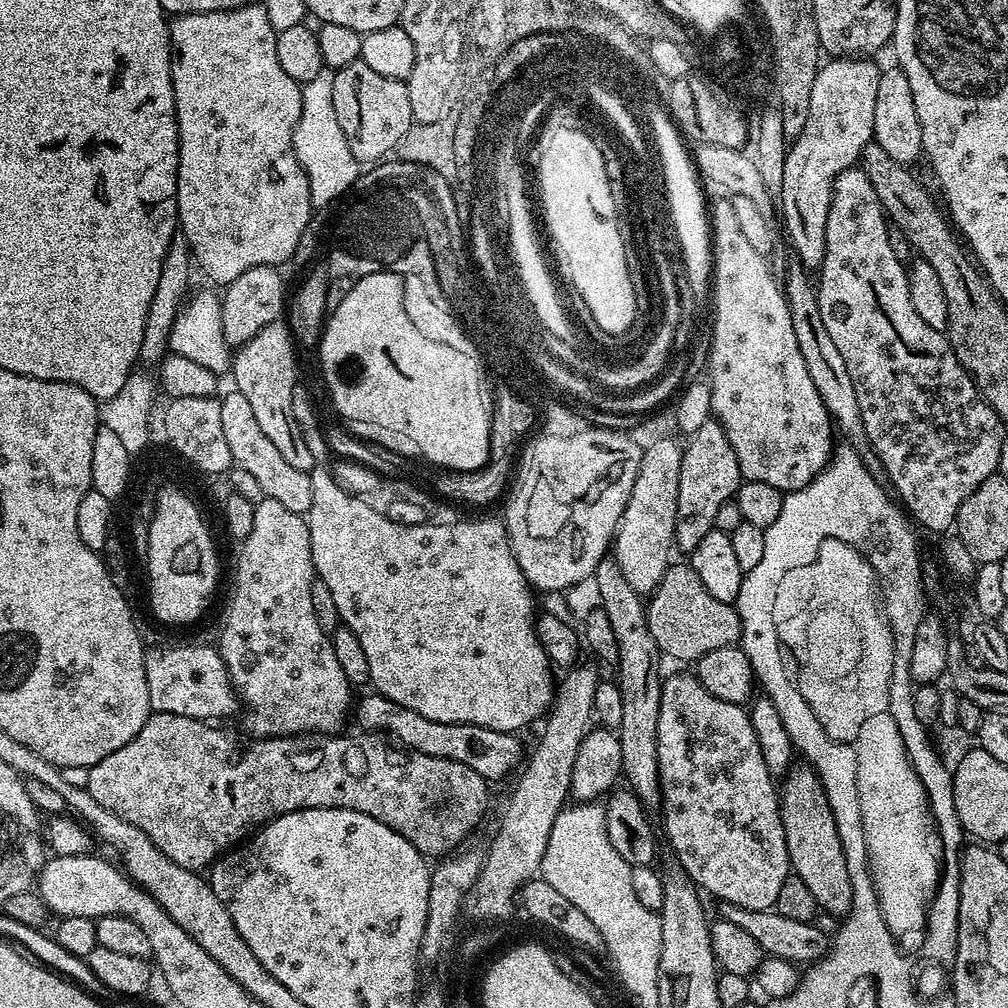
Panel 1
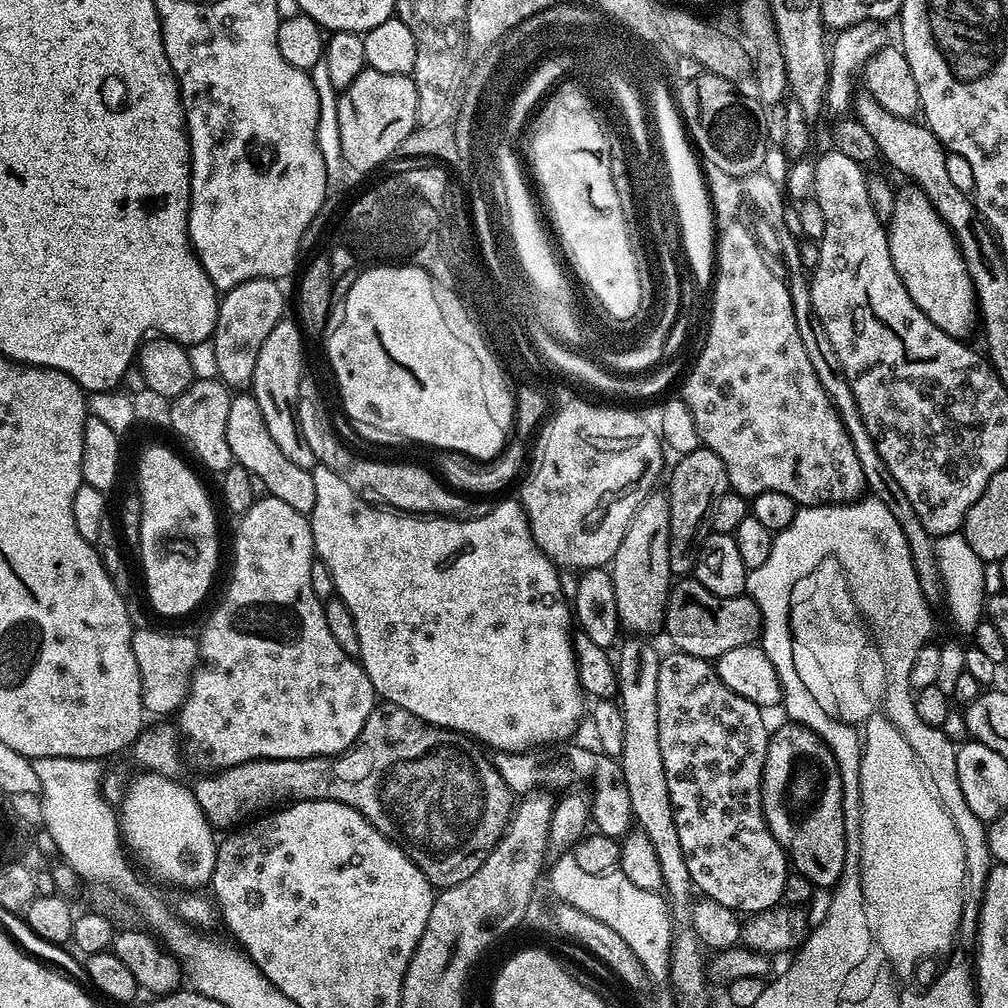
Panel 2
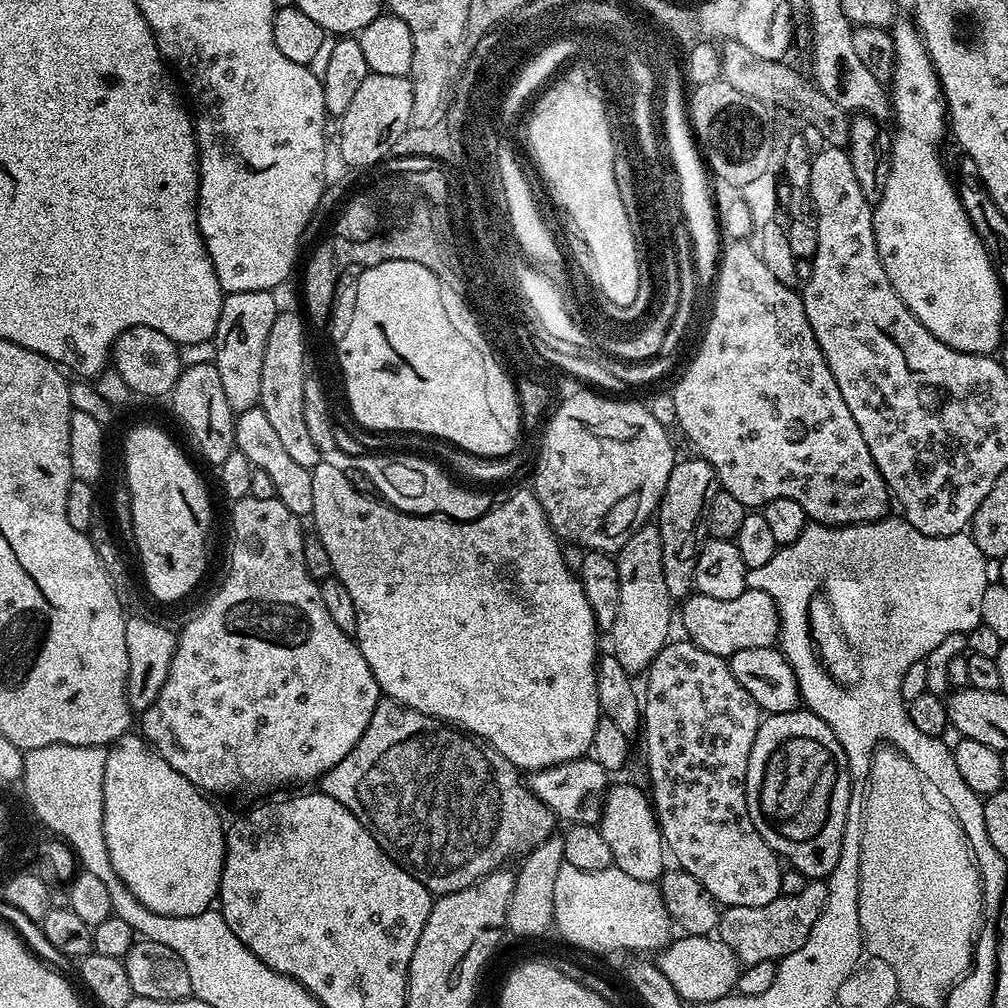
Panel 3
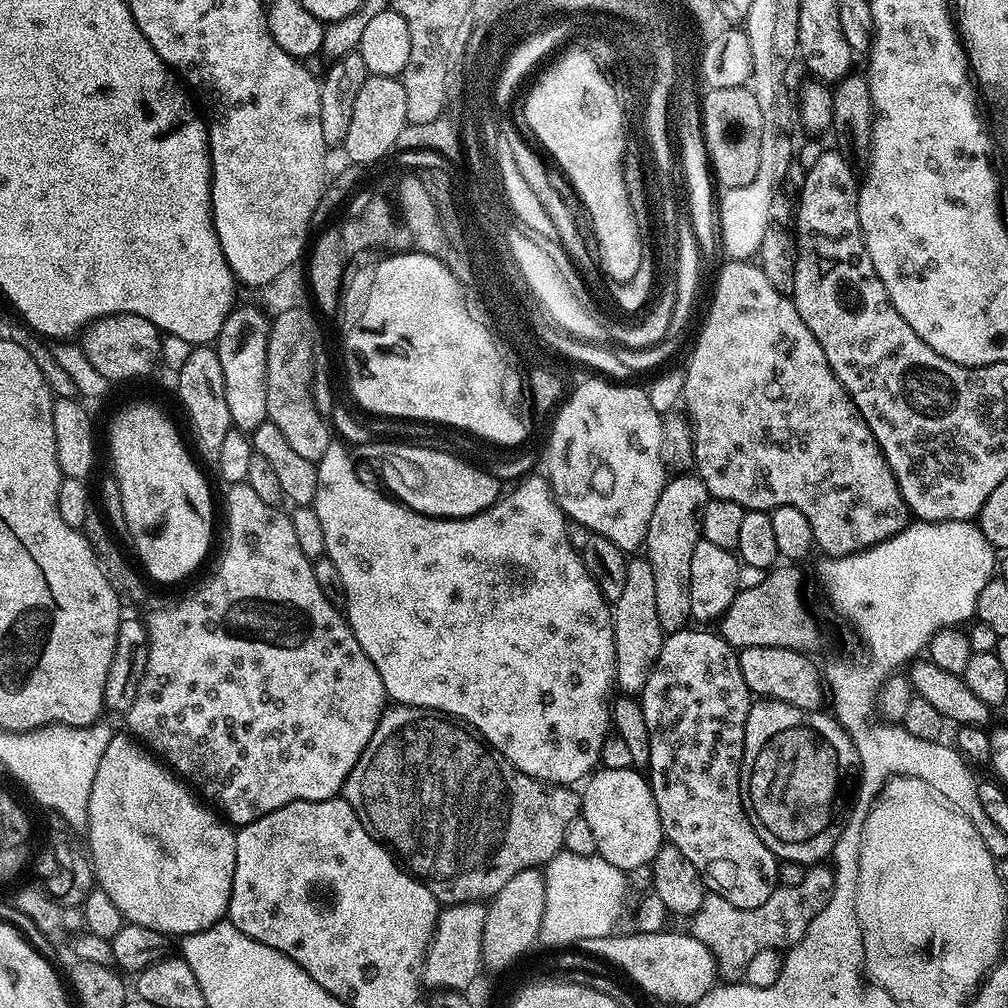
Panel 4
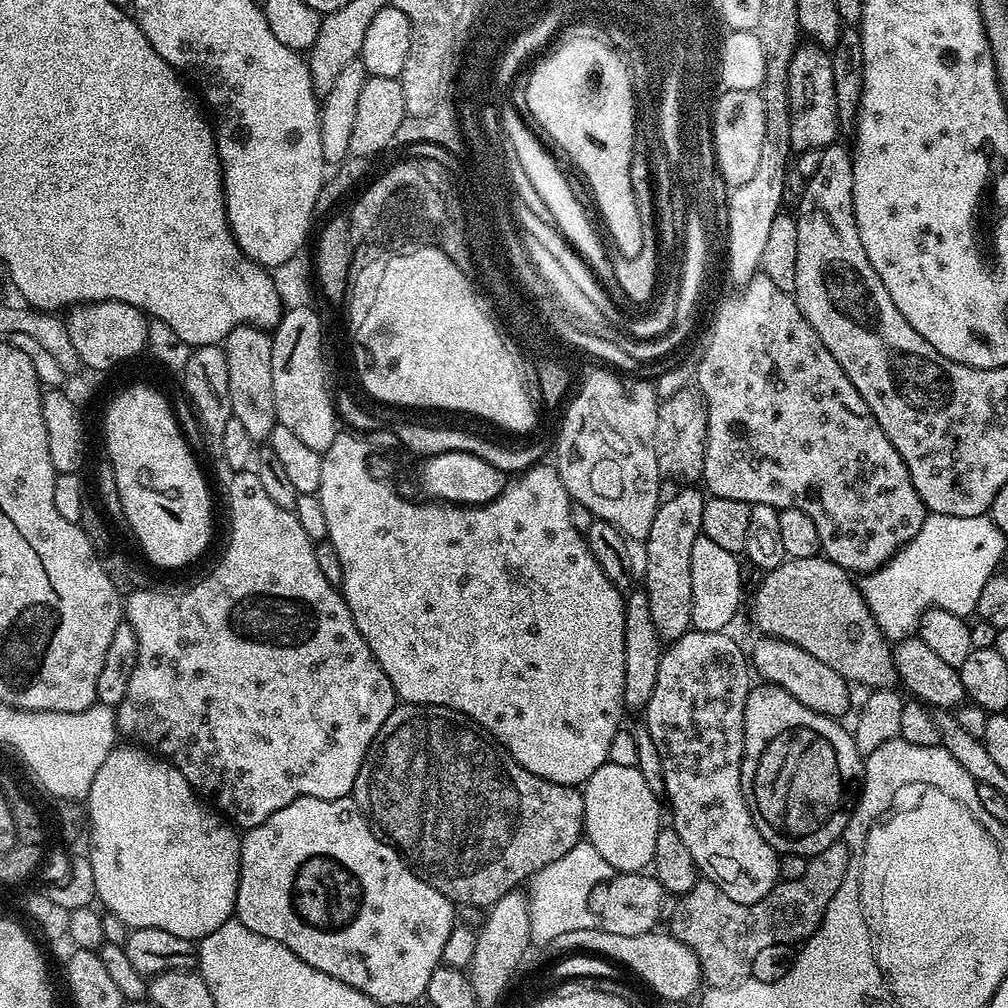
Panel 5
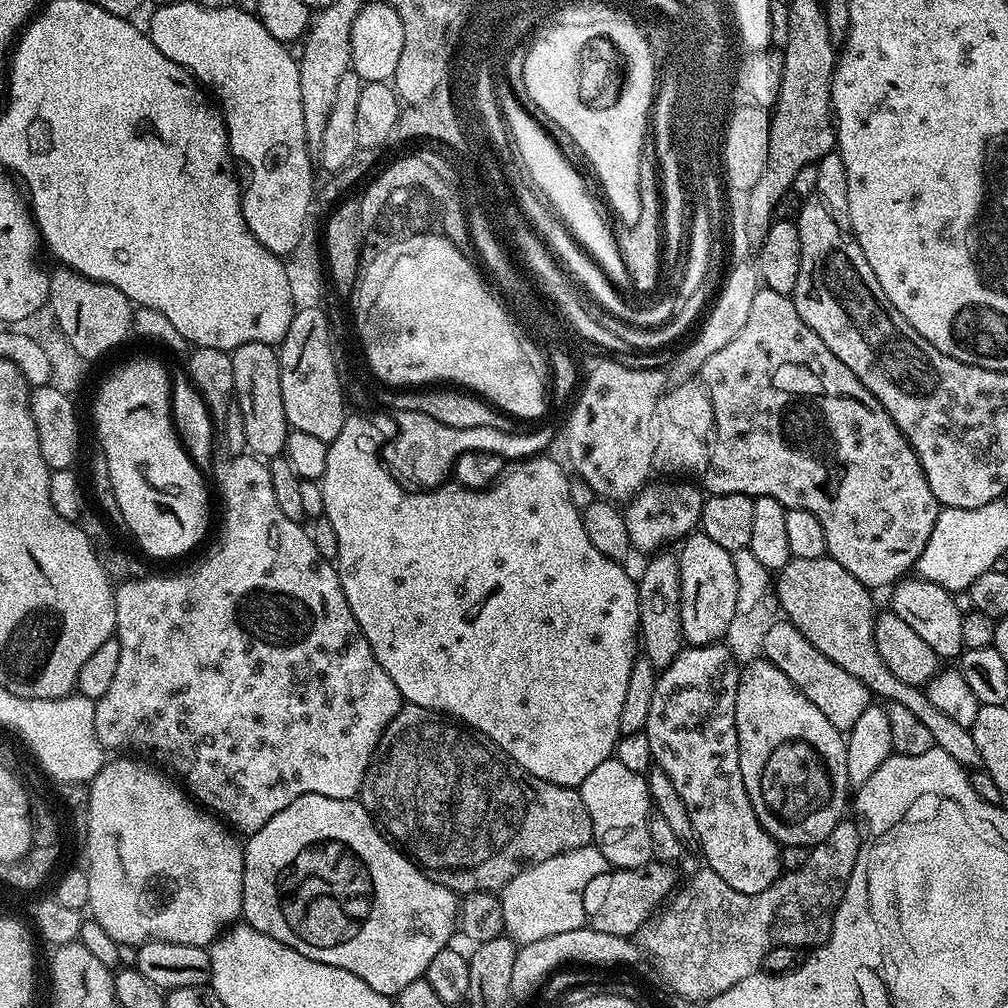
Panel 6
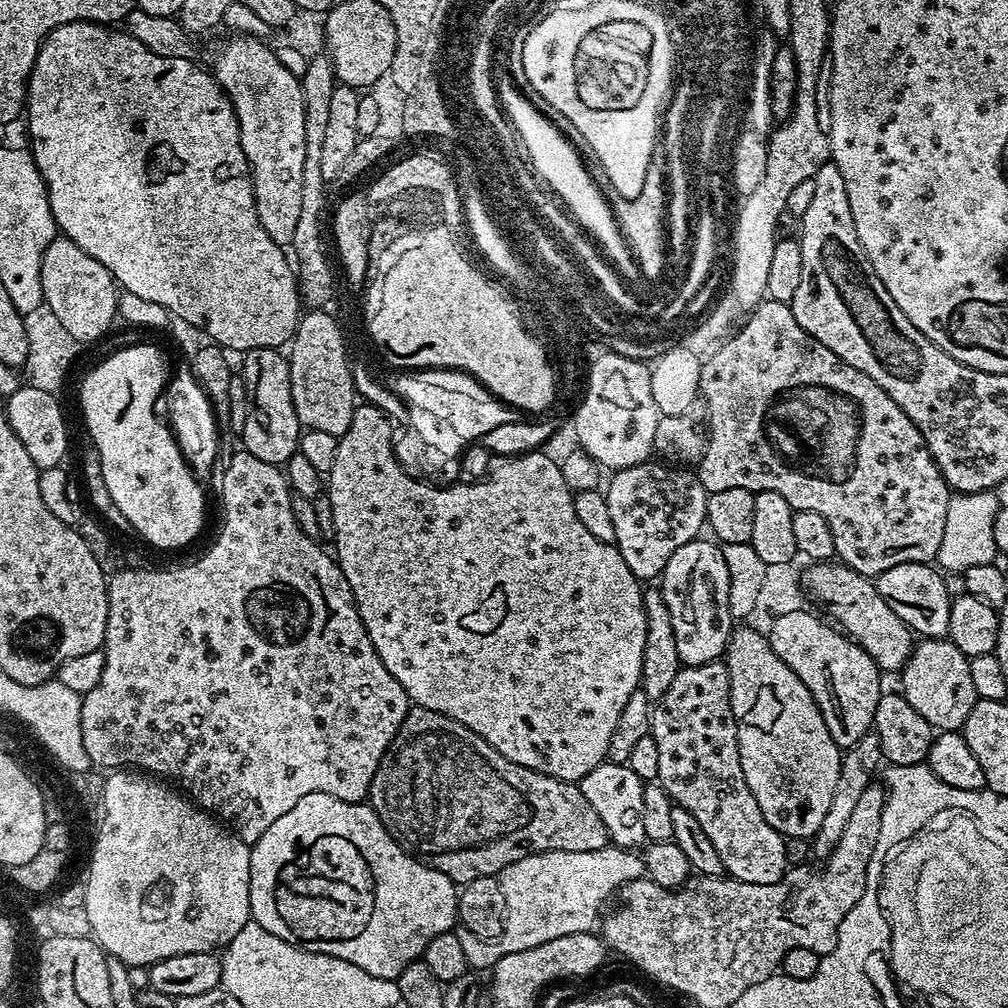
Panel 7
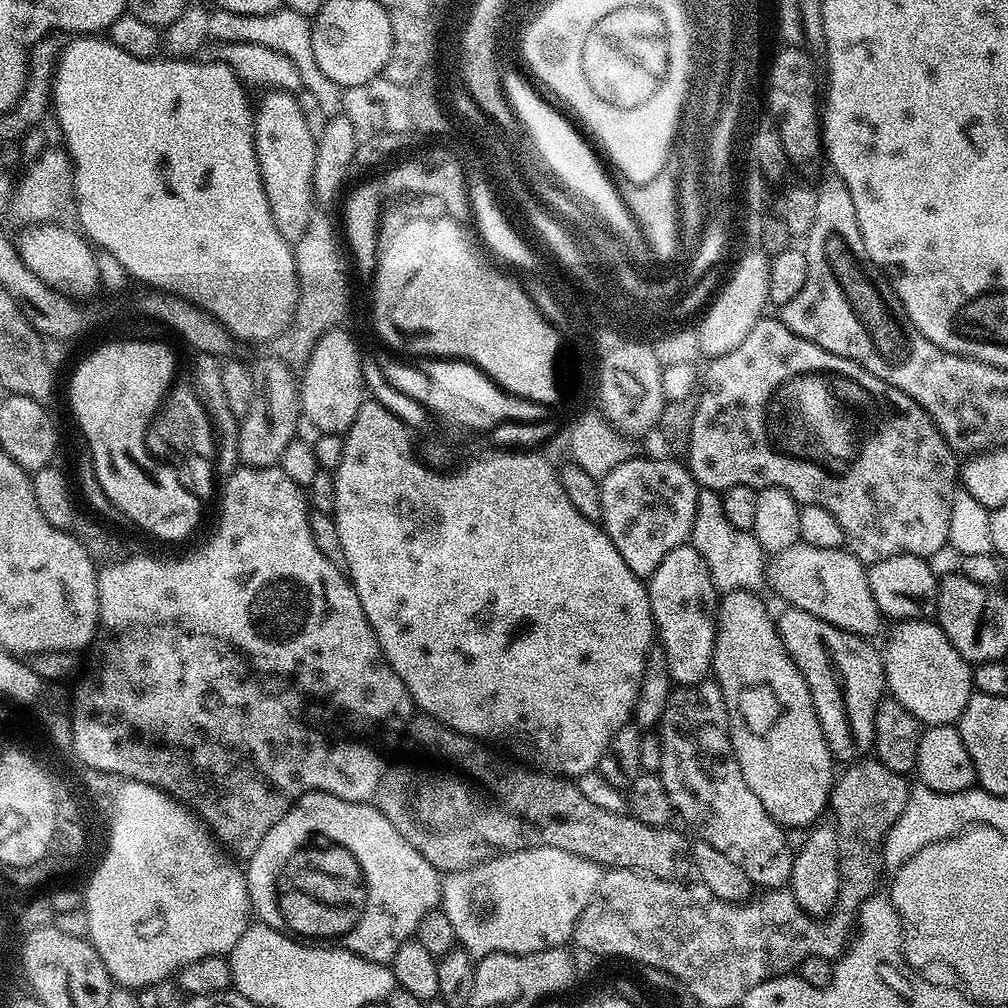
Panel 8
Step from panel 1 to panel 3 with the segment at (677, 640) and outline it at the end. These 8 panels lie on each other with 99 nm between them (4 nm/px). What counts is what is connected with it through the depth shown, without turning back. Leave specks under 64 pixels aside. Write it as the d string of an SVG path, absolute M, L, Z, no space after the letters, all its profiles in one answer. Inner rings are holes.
M749 587L738 594L738 598L725 600L710 598L701 592L689 595L679 605L678 624L684 627L683 635L692 643L702 646L702 650L710 650L710 654L725 658L738 654L738 650L771 648L780 635L780 615L774 598L762 590Z

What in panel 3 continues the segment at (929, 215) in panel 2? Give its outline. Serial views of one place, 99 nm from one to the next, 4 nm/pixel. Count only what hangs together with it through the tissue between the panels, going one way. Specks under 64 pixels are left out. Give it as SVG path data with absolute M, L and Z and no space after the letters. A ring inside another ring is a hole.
M911 19L899 20L890 28L896 55L896 66L890 81L890 103L896 120L896 133L893 131L890 136L890 170L886 190L872 210L878 254L886 270L886 278L890 278L890 286L894 286L898 298L902 298L910 314L914 314L914 318L918 318L918 322L922 322L922 326L938 338L938 342L959 352L986 356L995 353L1006 336L1003 328L1006 289L1000 285L1000 276L988 248L980 240L968 211L962 206L957 185L952 185L947 170L940 165L940 143L944 136L946 140L950 128L948 106L944 103L944 91L924 45L924 38Z

